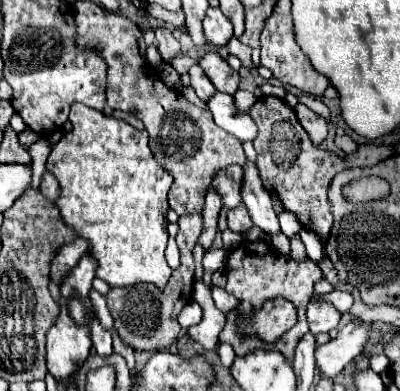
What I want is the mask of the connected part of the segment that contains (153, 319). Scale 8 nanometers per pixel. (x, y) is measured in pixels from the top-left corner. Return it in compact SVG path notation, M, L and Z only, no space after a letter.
M190 213L178 219L180 231L176 235L176 243L182 253L182 263L178 269L172 271L172 277L164 291L140 283L136 287L116 287L110 289L106 295L108 309L114 317L114 329L118 335L124 339L124 343L132 343L134 349L142 351L158 351L170 347L178 335L180 335L180 323L178 323L178 313L180 309L192 299L192 287L194 287L194 261L192 261L192 249L196 245L196 239L202 231L202 215L200 213Z

